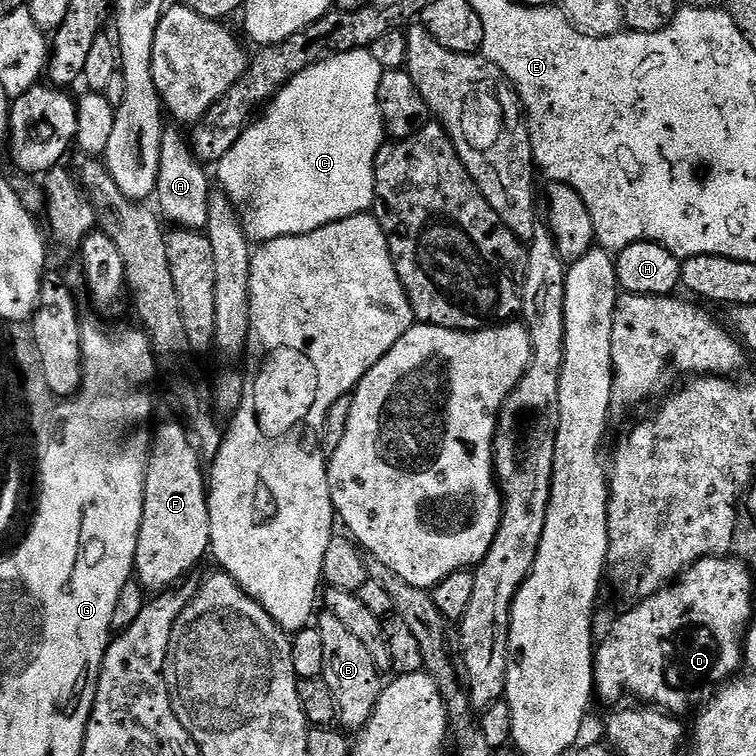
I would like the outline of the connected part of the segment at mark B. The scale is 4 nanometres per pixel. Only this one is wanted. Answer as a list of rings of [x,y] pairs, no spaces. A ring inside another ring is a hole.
[[[324,610],[319,613],[318,627],[322,634],[322,679],[326,686],[330,686],[330,694],[334,694],[339,727],[344,730],[364,728],[382,691],[382,669],[374,662],[374,658],[370,658],[366,646],[362,646],[362,642],[358,642],[358,638],[354,638],[350,629],[340,619],[334,618],[332,612]]]

